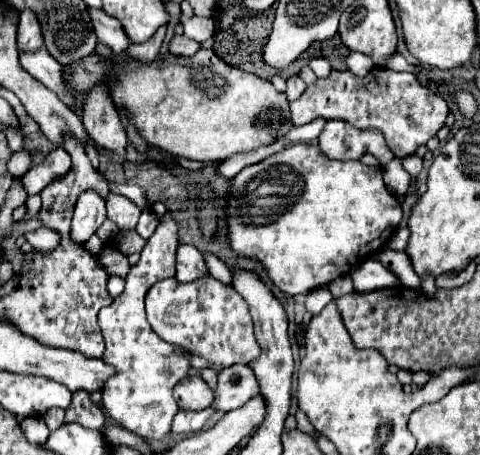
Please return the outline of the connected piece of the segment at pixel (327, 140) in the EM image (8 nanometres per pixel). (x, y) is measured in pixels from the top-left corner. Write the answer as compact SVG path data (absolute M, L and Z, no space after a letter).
M328 120L318 140L320 150L334 160L358 160L362 154L372 154L386 166L394 158L380 130L358 130L348 122Z

